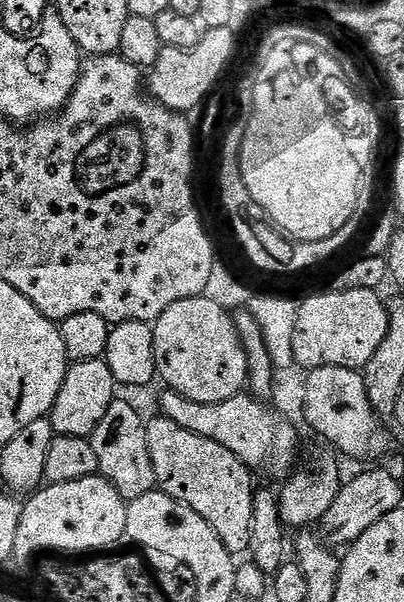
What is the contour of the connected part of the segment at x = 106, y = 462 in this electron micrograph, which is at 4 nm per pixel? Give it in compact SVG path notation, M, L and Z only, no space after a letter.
M114 400L111 408L107 408L107 416L99 420L99 428L91 436L95 456L99 456L99 474L106 478L122 498L132 500L139 496L147 496L157 486L155 468L151 460L151 448L147 444L147 422L129 402Z

